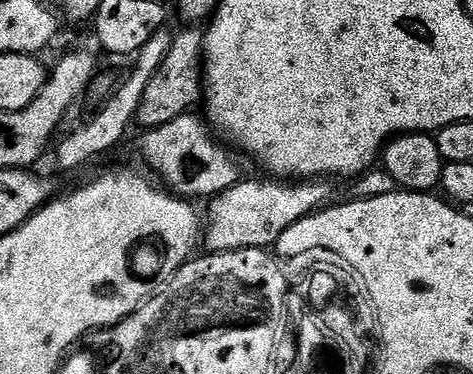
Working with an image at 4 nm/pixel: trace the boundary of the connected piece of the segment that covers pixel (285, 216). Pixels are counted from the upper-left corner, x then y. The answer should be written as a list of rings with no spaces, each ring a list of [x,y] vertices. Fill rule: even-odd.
[[[263,178],[267,180],[247,180],[240,179],[239,183],[234,184],[229,190],[219,192],[210,197],[205,212],[205,227],[201,232],[201,240],[205,245],[206,251],[213,252],[236,252],[237,250],[249,250],[250,248],[270,249],[297,222],[302,216],[309,216],[312,212],[320,211],[332,199],[330,183],[324,182],[319,178],[307,178],[302,182],[280,182],[275,178]]]

